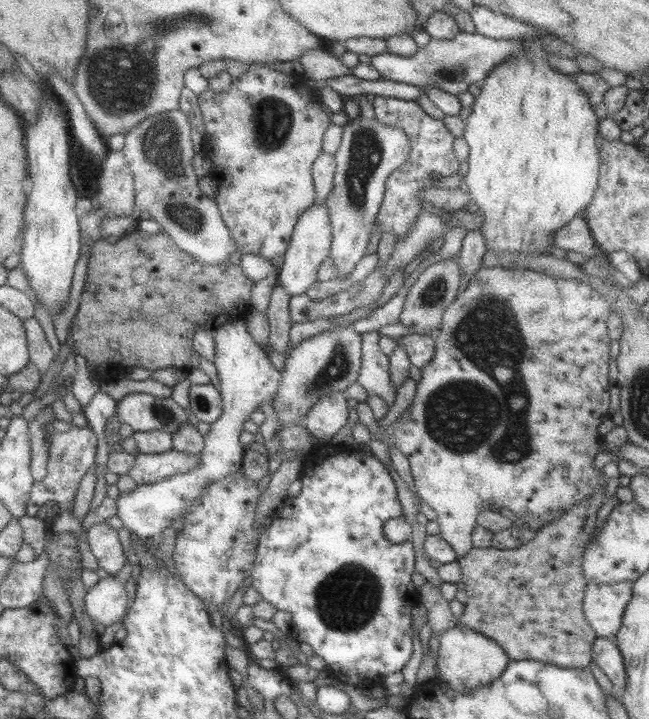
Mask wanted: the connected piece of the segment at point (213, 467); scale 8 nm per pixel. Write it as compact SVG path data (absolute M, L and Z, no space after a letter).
M243 316L228 319L217 326L213 332L215 357L213 364L219 380L222 412L219 418L209 425L207 435L203 437L203 450L200 452L197 467L153 484L137 485L129 494L120 494L115 499L116 516L122 526L144 541L156 538L167 524L175 518L181 518L189 502L197 502L201 490L227 474L233 474L242 468L241 458L246 446L239 442L239 432L243 422L261 405L271 402L281 380L281 373L269 362L265 354L247 332Z

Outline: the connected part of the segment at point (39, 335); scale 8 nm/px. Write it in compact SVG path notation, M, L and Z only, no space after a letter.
M35 317L22 321L22 325L25 329L28 359L39 370L40 375L45 374L45 370L51 366L54 356L43 334L43 330L41 330L38 320Z

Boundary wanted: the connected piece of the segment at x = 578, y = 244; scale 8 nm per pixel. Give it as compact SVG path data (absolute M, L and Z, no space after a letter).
M582 214L575 215L567 224L553 232L551 245L565 251L579 252L583 257L591 256L596 243L591 236L587 223Z

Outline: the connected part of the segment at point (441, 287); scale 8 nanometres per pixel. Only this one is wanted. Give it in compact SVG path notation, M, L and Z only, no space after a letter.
M455 256L445 258L423 271L417 271L412 278L411 286L405 292L403 310L399 314L399 322L408 329L408 332L420 335L429 334L429 331L440 326L443 311L453 302L459 288L459 266Z

